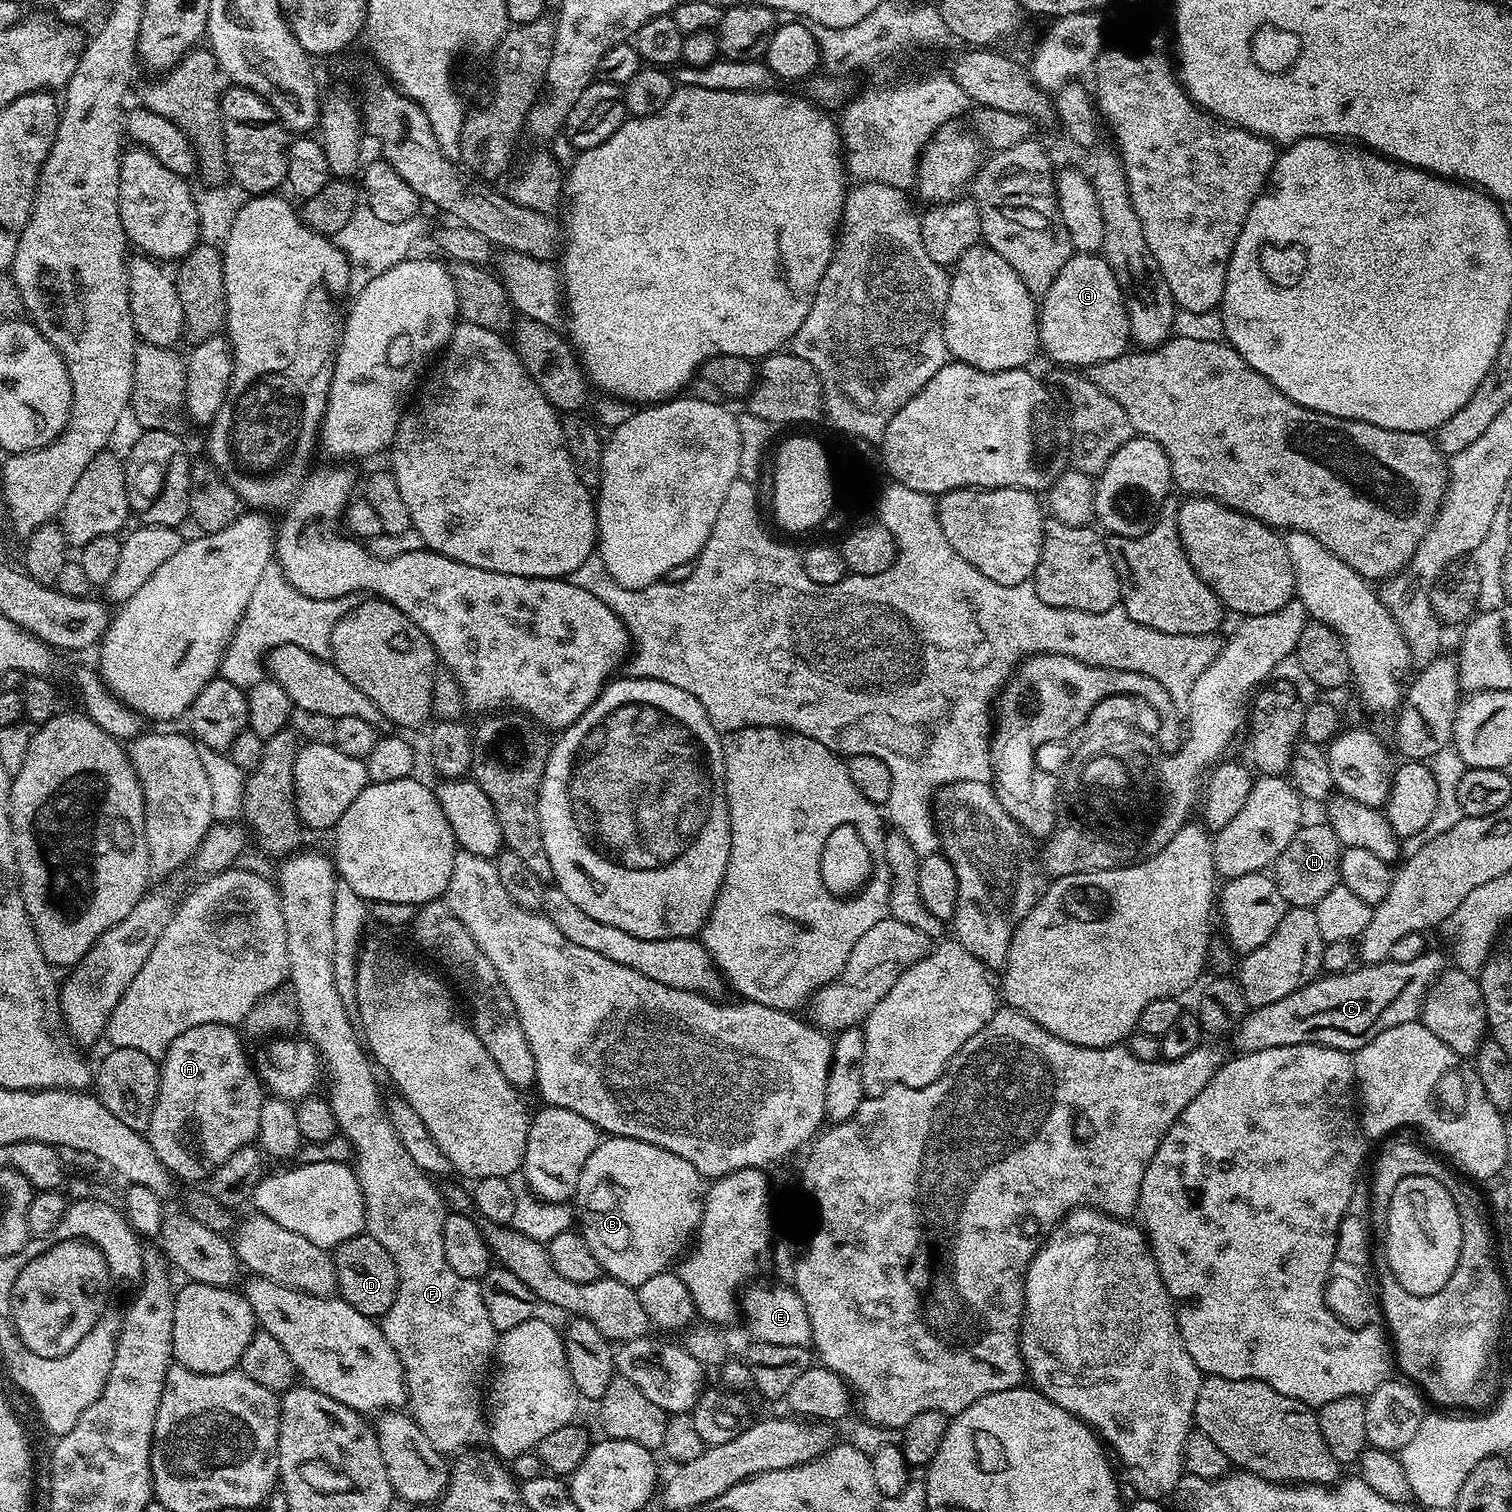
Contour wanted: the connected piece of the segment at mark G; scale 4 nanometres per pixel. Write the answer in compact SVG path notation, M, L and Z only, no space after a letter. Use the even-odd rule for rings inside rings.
M1082 252L1070 257L1066 266L1062 266L1058 278L1054 278L1054 286L1050 286L1050 290L1046 290L1046 294L1039 301L1038 319L1043 355L1048 355L1056 364L1064 364L1060 366L1075 366L1077 369L1084 370L1098 362L1123 356L1129 351L1128 315L1122 290L1114 278L1114 270L1110 270L1103 255Z

